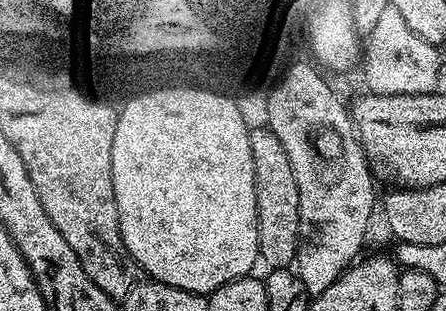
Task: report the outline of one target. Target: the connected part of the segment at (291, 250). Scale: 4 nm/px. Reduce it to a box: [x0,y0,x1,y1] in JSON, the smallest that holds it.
[249,126,299,268]

